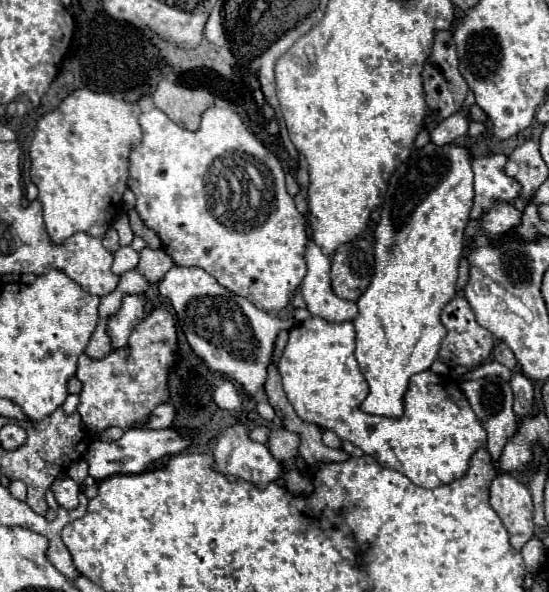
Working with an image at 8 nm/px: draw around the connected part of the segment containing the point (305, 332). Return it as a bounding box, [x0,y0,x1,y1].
[278,317,486,487]

